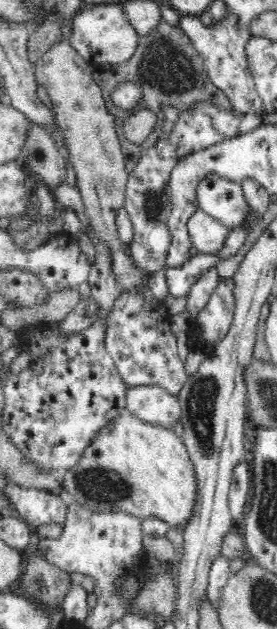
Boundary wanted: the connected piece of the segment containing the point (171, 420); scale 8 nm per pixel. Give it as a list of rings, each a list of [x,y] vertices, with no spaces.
[[[138,385],[128,388],[126,408],[134,417],[164,428],[172,428],[181,418],[177,395],[159,386]]]

